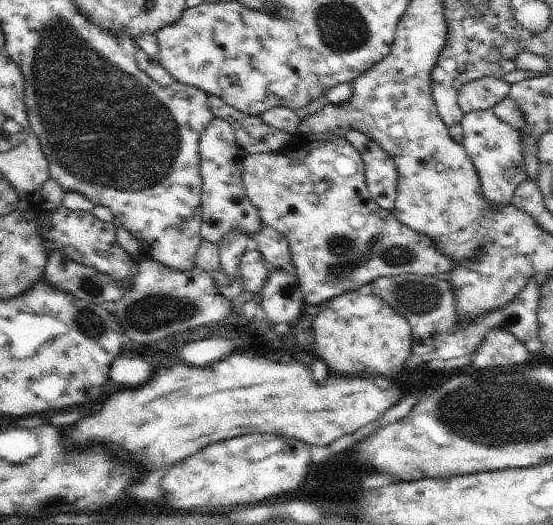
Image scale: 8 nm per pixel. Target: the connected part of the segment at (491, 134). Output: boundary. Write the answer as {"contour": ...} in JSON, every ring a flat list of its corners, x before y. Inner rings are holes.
{"contour":[[473,110,465,113,461,125,462,145,476,167,484,198,492,206,510,204,516,188,527,179,520,131,496,118,493,110]]}

